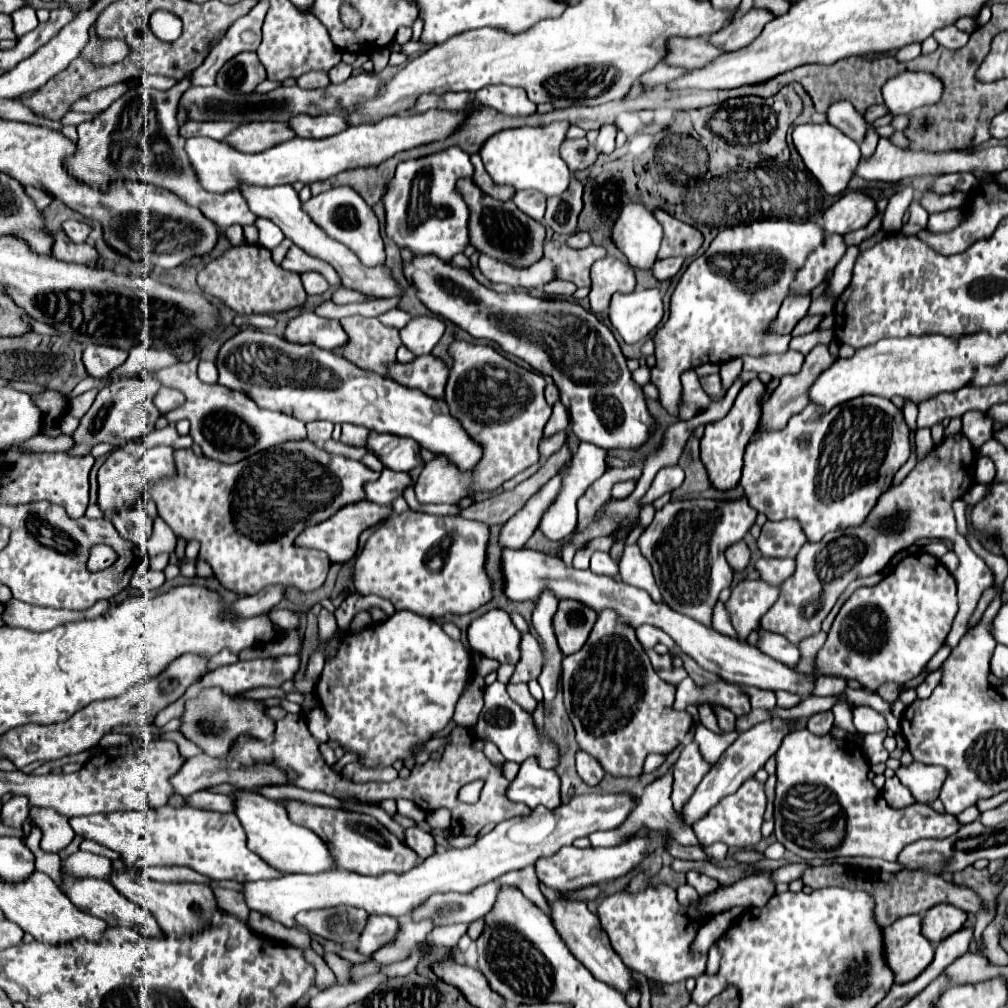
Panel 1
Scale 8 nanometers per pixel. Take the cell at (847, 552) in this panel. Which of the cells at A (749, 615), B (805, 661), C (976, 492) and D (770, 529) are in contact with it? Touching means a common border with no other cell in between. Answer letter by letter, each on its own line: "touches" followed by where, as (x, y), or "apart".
A: touches (770, 607)
B: touches (808, 637)
C: touches (967, 490)
D: touches (799, 549)

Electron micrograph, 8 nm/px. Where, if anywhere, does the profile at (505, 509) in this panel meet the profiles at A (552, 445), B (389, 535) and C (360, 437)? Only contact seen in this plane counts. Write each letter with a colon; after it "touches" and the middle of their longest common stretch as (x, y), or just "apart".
A: touches (556, 451)
B: touches (473, 519)
C: apart

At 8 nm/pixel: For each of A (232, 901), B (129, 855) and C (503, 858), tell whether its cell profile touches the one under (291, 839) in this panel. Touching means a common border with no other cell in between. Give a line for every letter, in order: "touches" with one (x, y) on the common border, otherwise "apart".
A: apart
B: touches (250, 848)
C: touches (308, 873)

